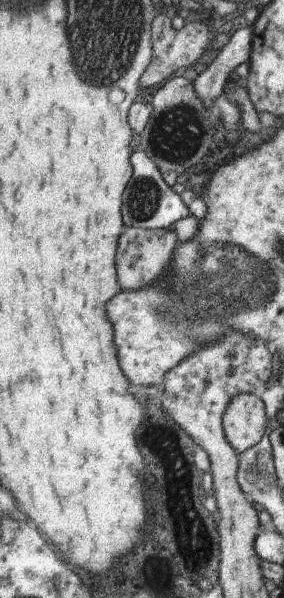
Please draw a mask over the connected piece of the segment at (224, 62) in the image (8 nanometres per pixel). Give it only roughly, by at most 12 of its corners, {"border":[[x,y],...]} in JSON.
{"border":[[254,29],[237,30],[194,81],[196,95],[214,103],[229,75],[252,60]]}

